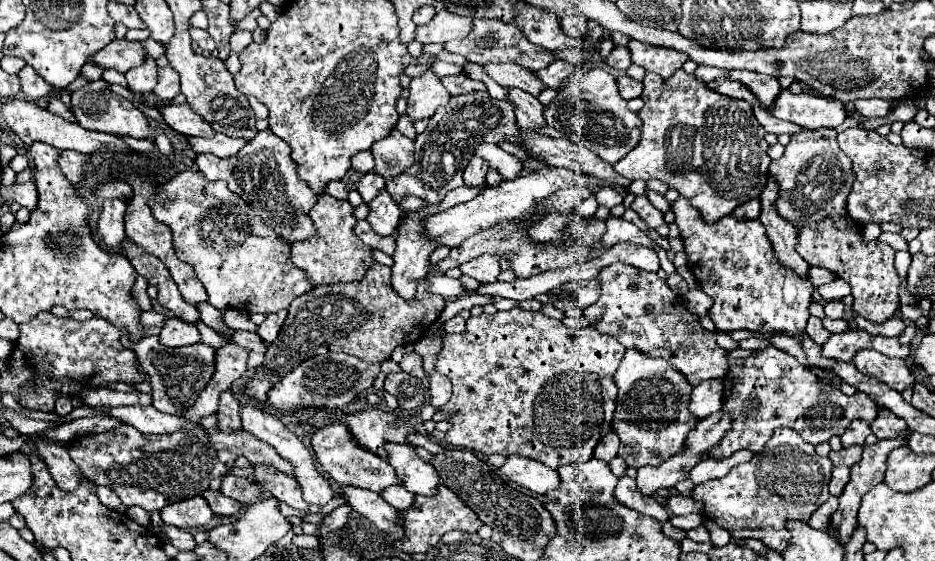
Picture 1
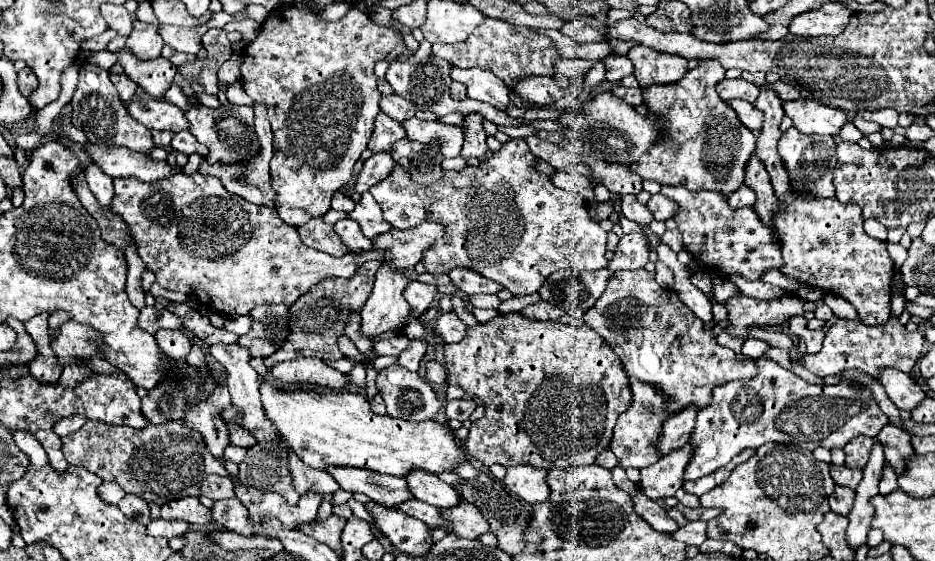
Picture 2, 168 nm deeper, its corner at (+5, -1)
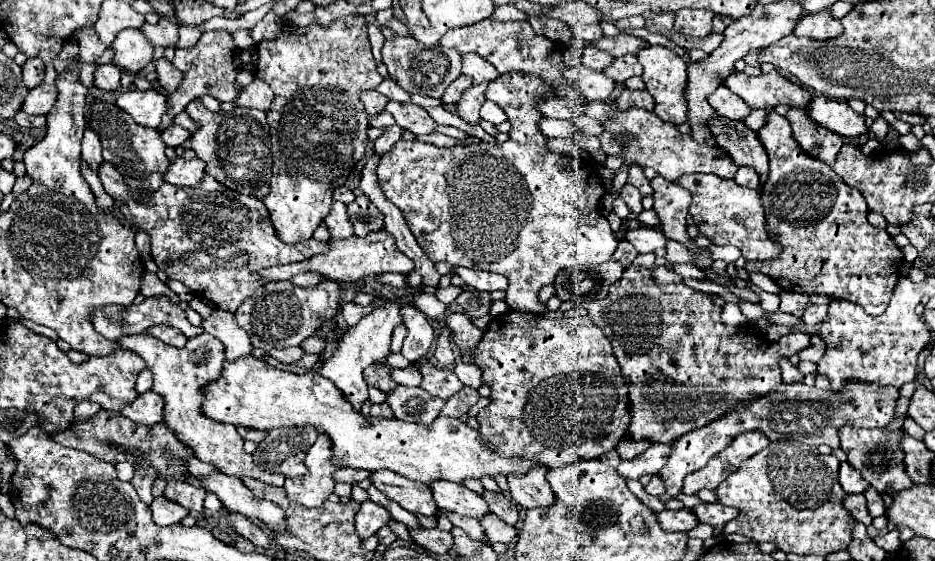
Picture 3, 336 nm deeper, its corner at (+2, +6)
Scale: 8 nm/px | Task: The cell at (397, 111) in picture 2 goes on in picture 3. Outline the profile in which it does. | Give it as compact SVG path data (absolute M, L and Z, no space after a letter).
M386 78L378 88L376 88L380 94L384 94L388 100L396 100L396 102L402 102L402 104L410 104L412 100L410 100L410 94L408 92L404 92L394 80L390 80L390 78Z

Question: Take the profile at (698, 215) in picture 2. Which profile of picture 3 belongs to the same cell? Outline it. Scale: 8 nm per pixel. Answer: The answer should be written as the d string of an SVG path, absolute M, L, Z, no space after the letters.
M708 174L680 176L676 184L692 192L690 216L694 218L700 234L712 244L734 244L748 262L762 262L780 256L780 242L768 234L768 226L764 224L764 206L760 204L760 194L756 190L742 188L734 180Z

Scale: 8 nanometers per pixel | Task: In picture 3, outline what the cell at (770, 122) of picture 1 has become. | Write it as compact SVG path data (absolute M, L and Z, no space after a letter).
M720 86L714 94L710 94L708 102L718 112L718 116L724 116L730 120L744 120L752 112L752 108L748 104L744 104L744 100L740 100L740 96L732 94L726 86Z

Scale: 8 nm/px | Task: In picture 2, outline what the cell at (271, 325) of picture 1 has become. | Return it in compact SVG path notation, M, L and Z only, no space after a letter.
M257 305L249 311L251 331L239 339L251 357L269 357L283 347L289 335L289 305Z

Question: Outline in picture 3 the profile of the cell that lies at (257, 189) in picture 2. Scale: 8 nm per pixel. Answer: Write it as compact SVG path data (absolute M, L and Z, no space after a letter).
M254 78L252 84L248 84L236 98L238 108L258 108L262 112L268 112L270 104L274 100L272 90L268 88L268 84L264 84L262 80Z

